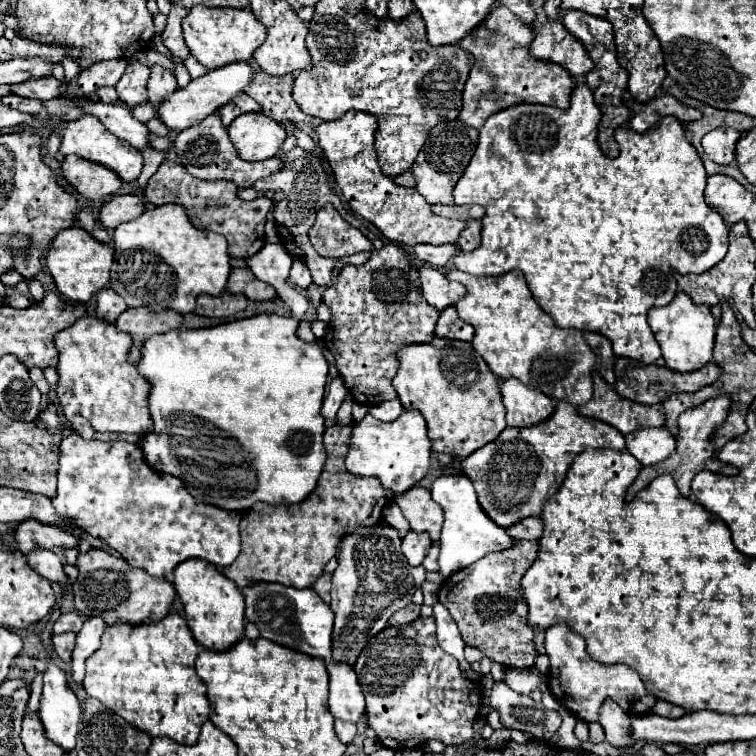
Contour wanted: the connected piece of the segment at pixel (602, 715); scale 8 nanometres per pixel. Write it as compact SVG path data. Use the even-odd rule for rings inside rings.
M613 699L603 701L603 705L599 709L599 725L605 731L607 743L611 743L615 747L633 745L633 741L627 741L627 729L631 729L629 715L619 705L615 705Z

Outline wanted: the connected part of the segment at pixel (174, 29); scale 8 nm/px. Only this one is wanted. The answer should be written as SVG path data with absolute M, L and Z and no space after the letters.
M171 3L171 11L169 11L169 19L167 19L167 27L165 31L161 33L161 39L165 43L165 47L175 55L179 57L181 61L187 57L189 49L183 41L183 33L181 33L181 21L183 17L187 15L187 9L179 3Z

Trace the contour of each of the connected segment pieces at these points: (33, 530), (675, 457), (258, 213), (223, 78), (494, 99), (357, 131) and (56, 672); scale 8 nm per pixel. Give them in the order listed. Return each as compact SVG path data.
M35 519L19 523L15 529L17 549L23 555L29 555L33 549L53 549L53 547L77 547L77 539L55 525L43 525Z
M719 395L719 397L713 397L713 399L707 399L705 403L693 407L693 409L687 409L685 413L681 413L679 417L679 435L677 435L677 451L665 459L663 463L657 463L653 467L645 467L643 469L643 477L647 481L651 481L653 477L657 475L663 475L663 473L669 473L675 481L677 481L677 487L679 491L689 497L691 495L691 479L695 477L695 473L699 473L701 469L709 469L709 471L715 471L715 473L723 473L723 475L733 475L733 465L727 465L727 463L721 463L717 457L715 457L715 445L711 441L713 437L713 431L719 429L719 425L723 425L723 421L727 419L729 415L729 409L731 409L731 397L729 395Z
M165 161L157 173L149 179L145 187L147 203L151 205L165 205L165 203L179 203L187 209L191 221L197 221L197 225L215 233L221 233L229 241L229 255L249 259L265 245L265 233L263 225L267 221L267 213L273 205L271 199L265 195L257 197L255 201L241 201L237 197L237 187L229 179L215 179L215 181L203 181L187 173L187 169L175 161Z
M237 61L233 65L225 65L219 69L207 71L203 77L193 79L185 89L177 89L175 93L171 93L171 97L167 97L167 101L163 101L163 105L159 107L159 119L169 129L175 129L175 131L193 127L203 117L211 115L221 105L229 103L235 95L243 93L245 87L249 87L253 83L253 77L255 77L255 69L249 65L249 61Z
M493 7L485 21L459 41L459 45L475 57L475 65L463 91L463 109L459 113L463 123L479 129L491 113L517 103L541 103L559 109L569 105L569 97L575 87L573 77L551 61L529 57L527 51L533 37L533 29L521 23L507 7Z
M347 111L341 119L325 121L315 127L319 147L325 151L325 157L329 159L329 165L335 173L335 181L343 197L349 199L349 207L363 219L371 221L389 241L395 243L411 247L417 243L457 243L459 233L465 229L465 221L453 221L435 215L431 211L431 205L421 197L417 189L399 187L391 177L379 171L377 153L373 149L375 131L375 115L363 111Z
M53 659L47 661L43 683L45 685L43 685L39 717L43 721L45 733L65 751L71 751L75 747L77 727L83 713L81 701L67 685L67 673L59 669L53 663Z

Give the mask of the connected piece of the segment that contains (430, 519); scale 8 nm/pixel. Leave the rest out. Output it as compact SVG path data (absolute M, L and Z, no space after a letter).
M411 487L403 495L395 497L395 503L401 507L405 519L411 523L411 529L417 533L427 531L433 541L439 539L443 525L443 511L435 505L431 493L425 487Z

